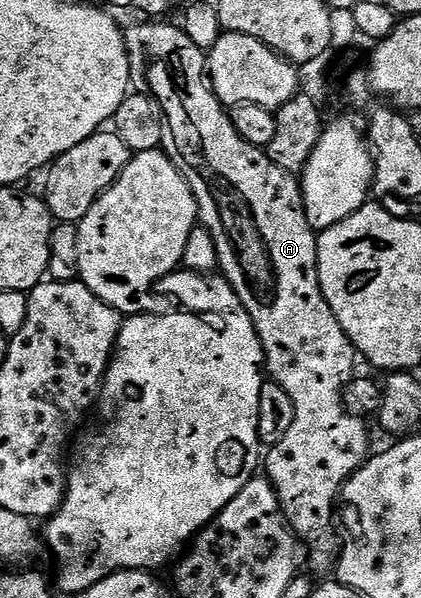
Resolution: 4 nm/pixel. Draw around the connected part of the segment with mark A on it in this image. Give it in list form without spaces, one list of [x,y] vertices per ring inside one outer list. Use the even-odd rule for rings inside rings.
[[[143,20],[140,26],[127,26],[125,37],[127,39],[127,58],[131,61],[129,77],[132,87],[138,93],[148,94],[159,106],[159,111],[163,114],[163,144],[162,149],[165,151],[171,163],[179,169],[183,179],[191,185],[192,192],[195,193],[195,203],[199,206],[199,217],[202,225],[213,236],[213,244],[219,253],[219,270],[225,279],[226,285],[235,289],[237,296],[243,302],[243,306],[249,312],[249,316],[255,325],[257,336],[263,345],[263,356],[265,359],[265,370],[269,375],[270,381],[275,382],[285,392],[289,394],[293,402],[293,424],[290,425],[289,432],[282,437],[281,442],[270,447],[265,454],[265,477],[275,490],[275,495],[279,497],[279,509],[283,512],[283,520],[290,526],[295,537],[299,539],[304,547],[307,546],[312,550],[311,566],[315,570],[332,569],[333,566],[333,550],[331,554],[331,513],[335,510],[335,501],[338,503],[341,498],[343,485],[351,479],[355,471],[367,461],[371,446],[371,434],[367,431],[367,426],[362,417],[349,412],[349,407],[343,403],[343,391],[347,388],[347,383],[351,381],[355,370],[355,358],[357,359],[357,351],[355,345],[347,338],[347,333],[341,328],[341,324],[337,320],[337,316],[333,316],[333,312],[329,308],[329,304],[325,300],[325,296],[319,287],[319,265],[317,264],[317,244],[319,243],[316,231],[311,229],[309,220],[305,216],[305,208],[303,207],[303,187],[300,179],[296,175],[285,172],[281,168],[277,168],[277,164],[273,164],[273,160],[269,160],[269,156],[260,147],[249,144],[239,133],[237,128],[231,122],[231,115],[225,109],[215,91],[211,89],[209,75],[207,73],[207,54],[201,48],[197,48],[197,44],[193,44],[193,40],[187,35],[187,31],[178,25],[170,26],[167,20]]]

